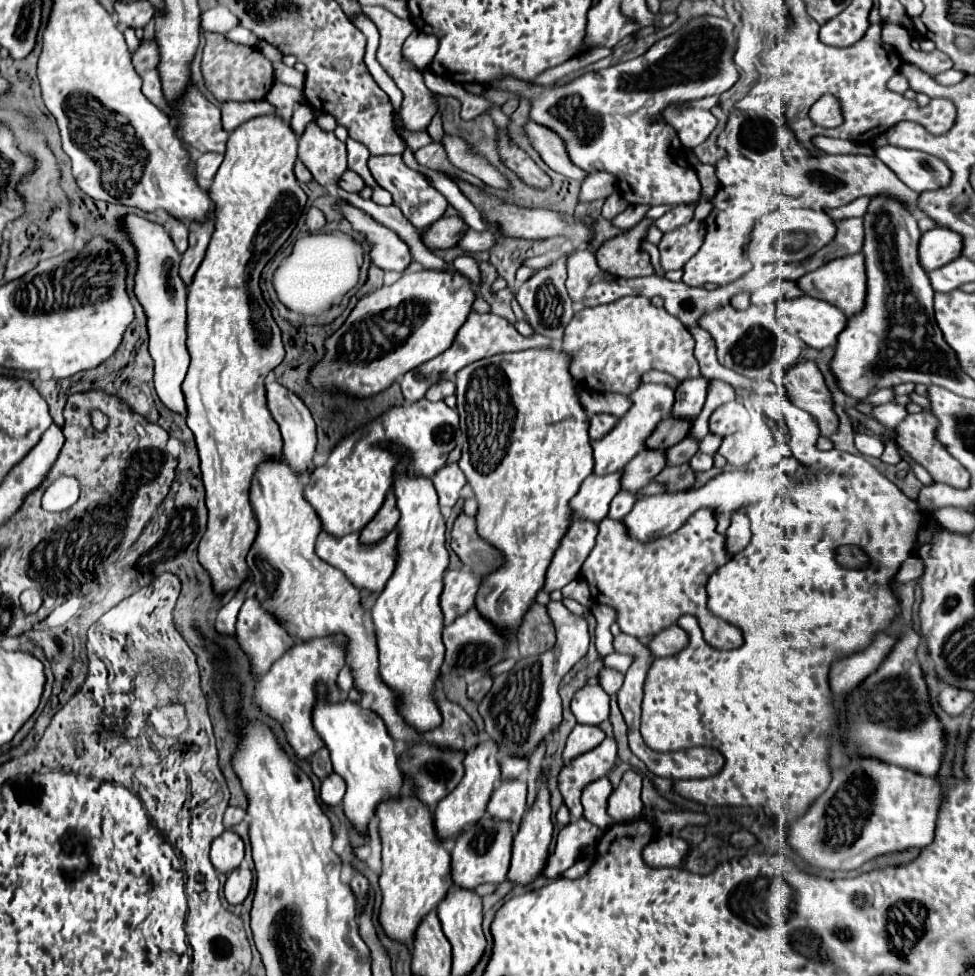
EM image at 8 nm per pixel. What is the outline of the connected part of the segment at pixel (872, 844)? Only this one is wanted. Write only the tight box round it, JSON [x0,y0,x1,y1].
[789,755,941,871]

